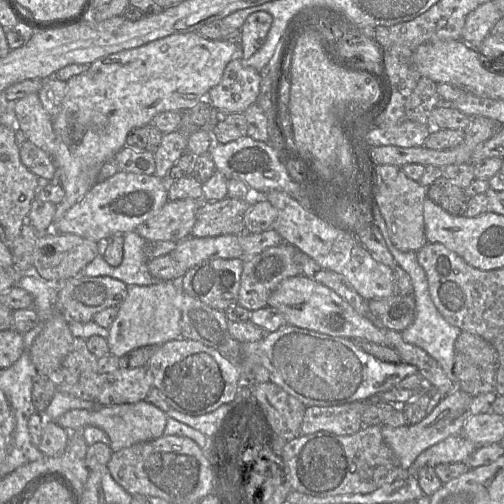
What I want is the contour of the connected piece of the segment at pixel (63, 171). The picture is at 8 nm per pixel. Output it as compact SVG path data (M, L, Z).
M196 31L173 34L143 46L124 50L115 54L100 58L90 64L90 67L84 73L71 77L67 81L67 90L65 97L61 103L58 114L53 117L53 130L55 133L55 152L53 154L53 161L58 169L58 182L63 188L65 195L63 200L56 205L54 214L54 223L60 221L66 212L79 202L89 189L97 182L99 172L102 166L112 158L126 145L126 138L128 133L137 127L147 125L151 122L153 117L164 111L182 111L194 107L200 101L206 99L208 92L215 87L222 79L224 70L227 64L236 57L237 45L231 40L211 40L200 36Z

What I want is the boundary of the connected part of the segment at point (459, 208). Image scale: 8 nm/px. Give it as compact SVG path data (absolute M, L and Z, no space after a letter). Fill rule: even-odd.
M444 176L427 187L427 197L453 216L464 216L467 210L468 195L465 189Z

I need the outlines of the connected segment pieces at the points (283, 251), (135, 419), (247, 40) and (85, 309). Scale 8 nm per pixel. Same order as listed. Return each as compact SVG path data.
M282 242L269 247L243 263L238 304L249 311L267 306L267 301L279 284L300 274L294 261L296 248Z
M145 400L133 404L95 407L89 410L73 409L61 415L55 422L67 431L81 431L86 426L103 430L110 439L110 449L118 452L134 444L148 442L163 436L166 426L166 413Z
M258 11L250 14L242 28L241 56L252 57L265 43L272 25L272 16L268 12Z
M81 274L61 283L58 290L59 309L69 321L87 323L93 321L97 313L110 307L119 307L127 294L127 285L118 279L108 276L89 277Z

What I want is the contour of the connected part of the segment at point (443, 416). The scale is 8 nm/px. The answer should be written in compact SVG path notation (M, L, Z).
M455 388L451 393L445 395L433 411L419 423L401 427L382 426L382 437L394 452L402 469L408 470L423 451L449 436L460 434L469 417L490 411L491 404L497 396L495 392L471 396Z

